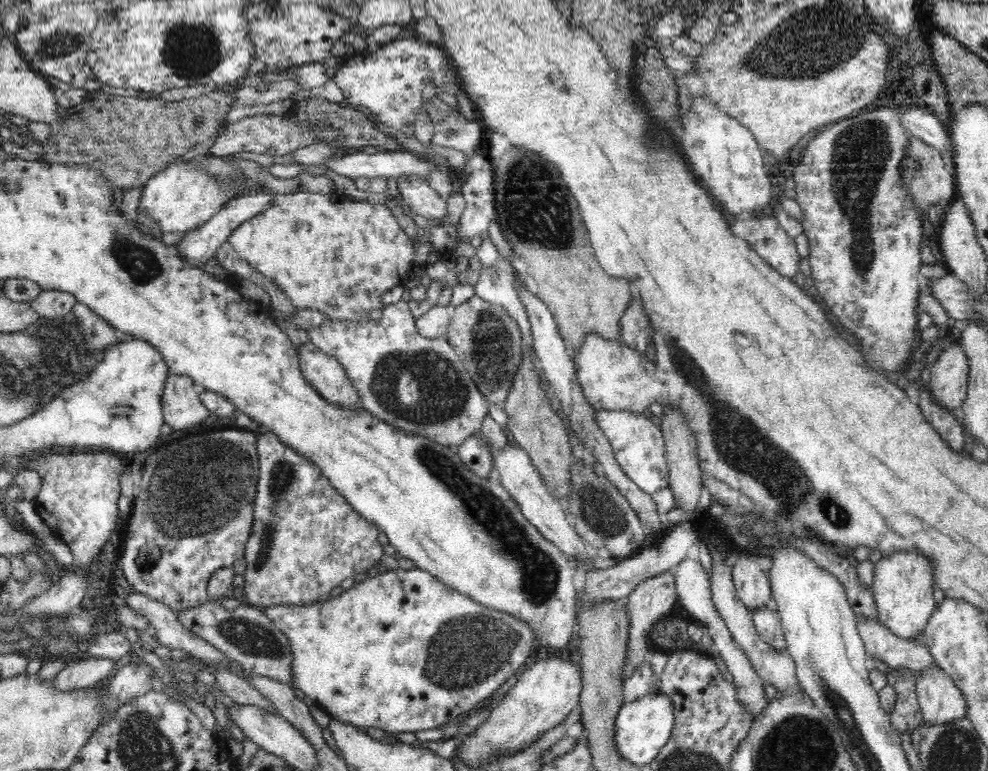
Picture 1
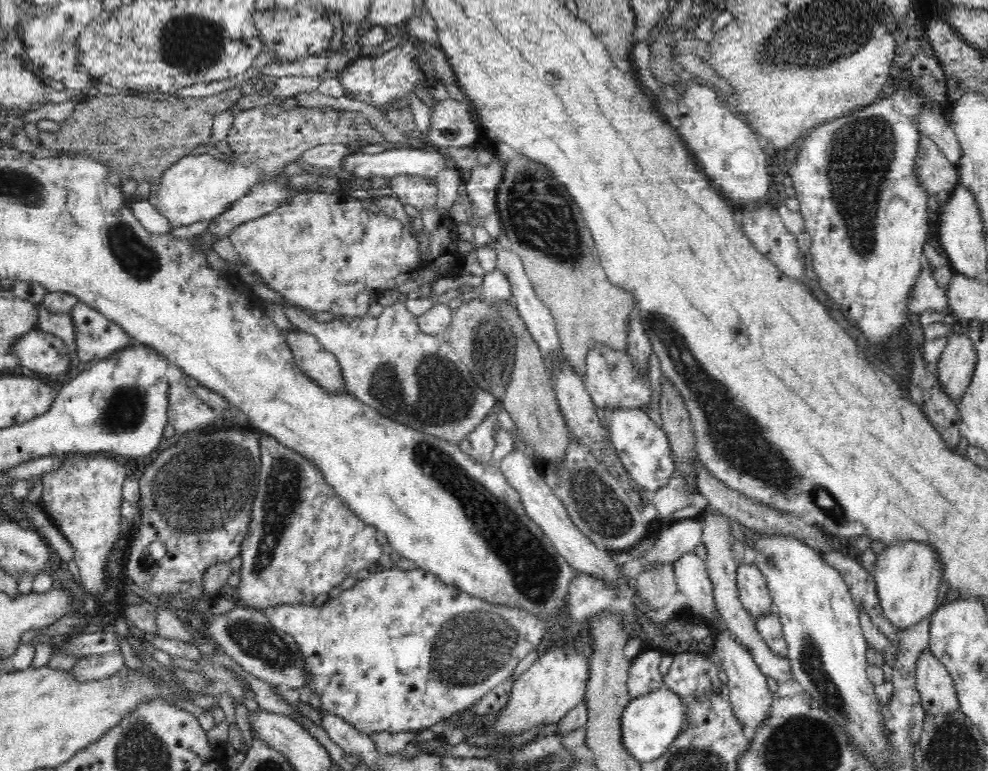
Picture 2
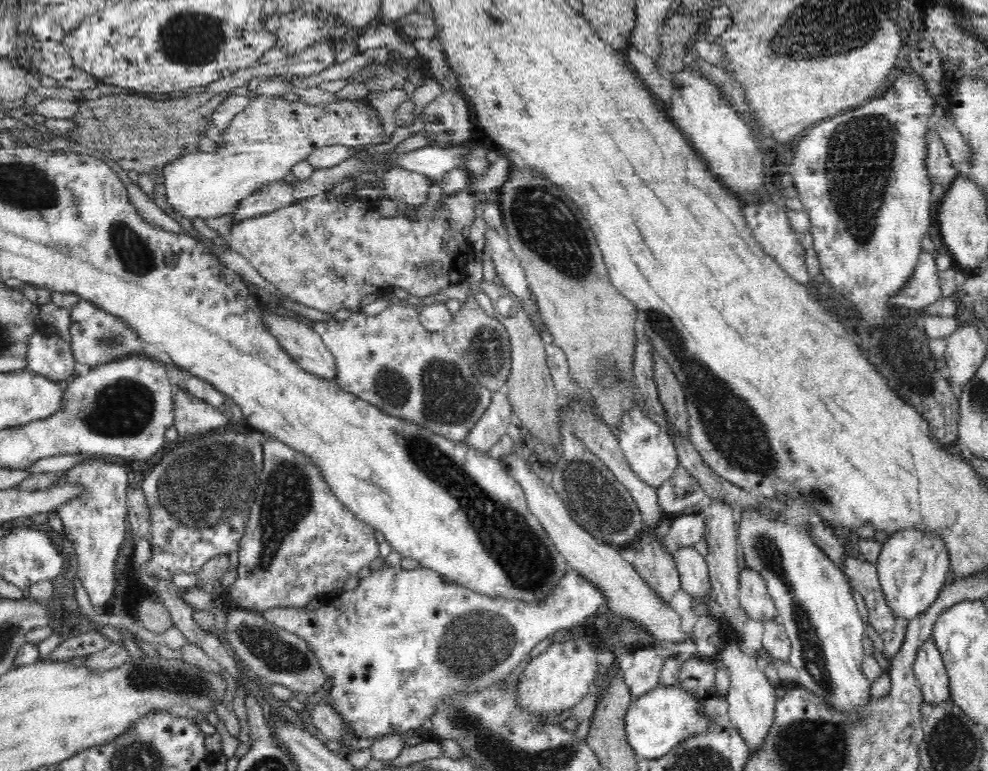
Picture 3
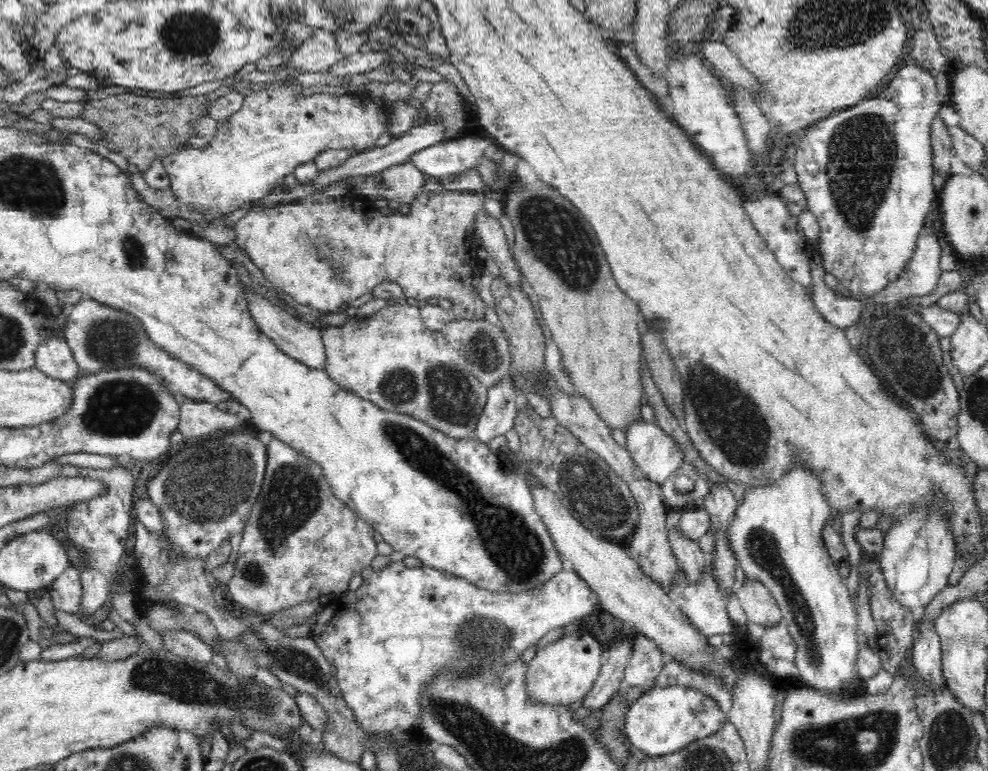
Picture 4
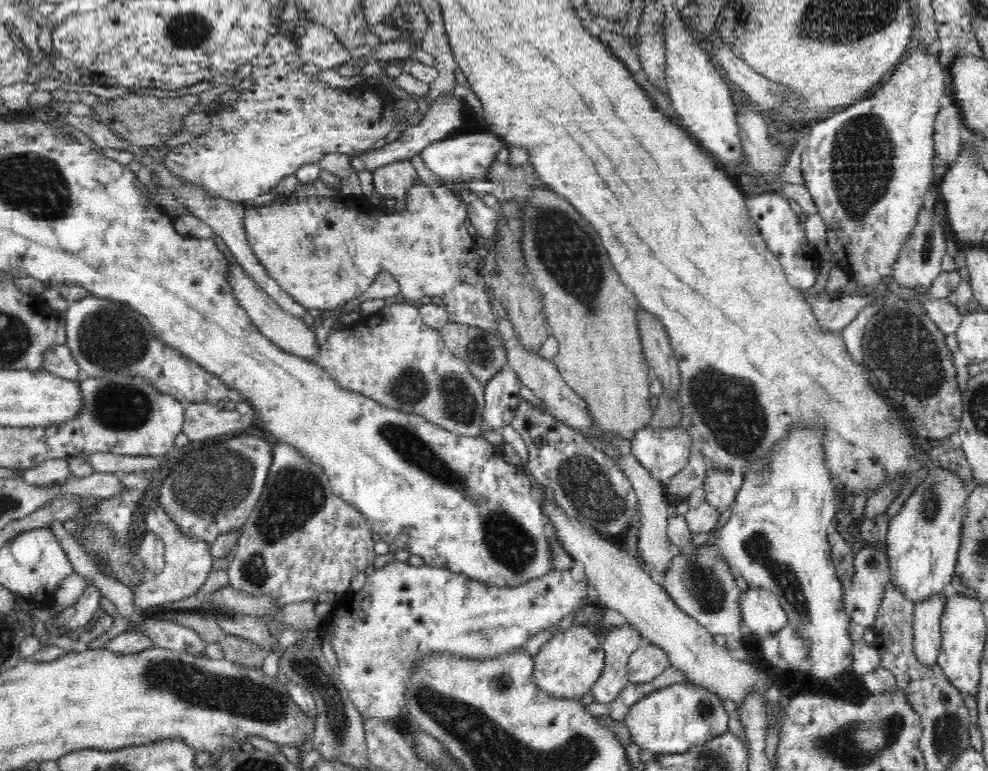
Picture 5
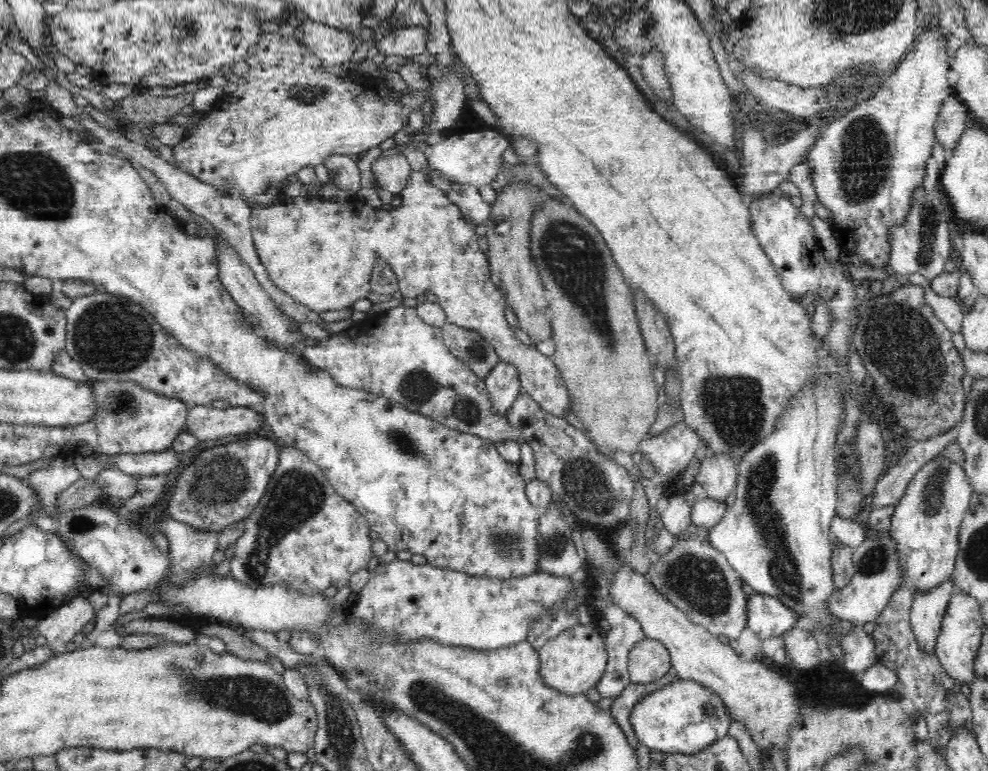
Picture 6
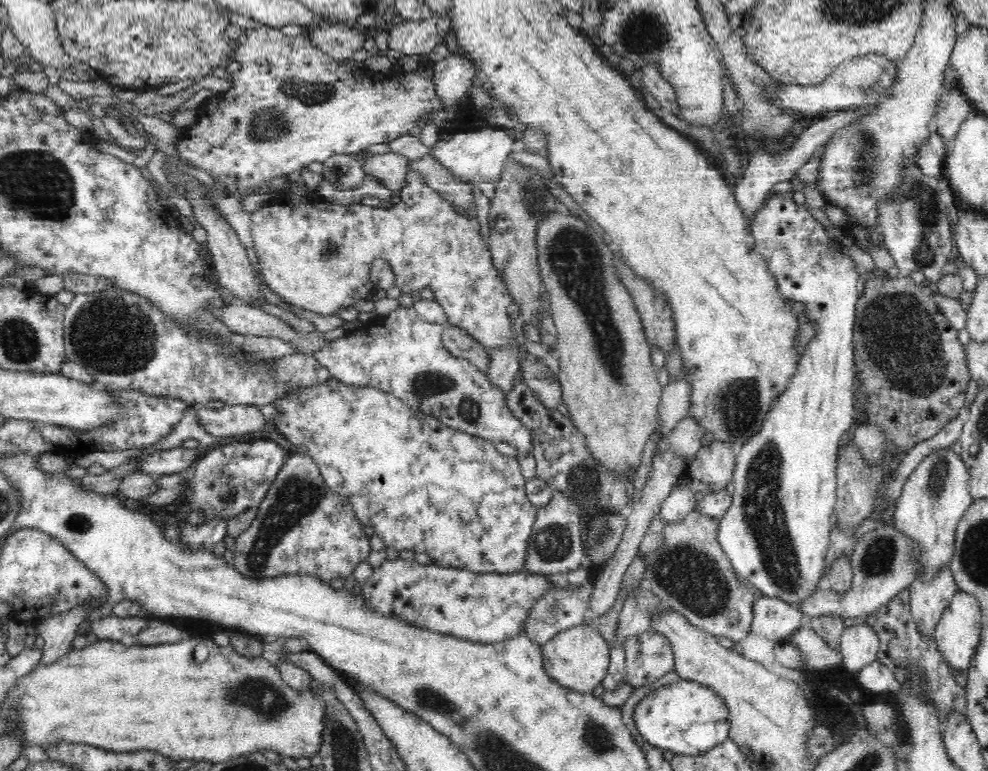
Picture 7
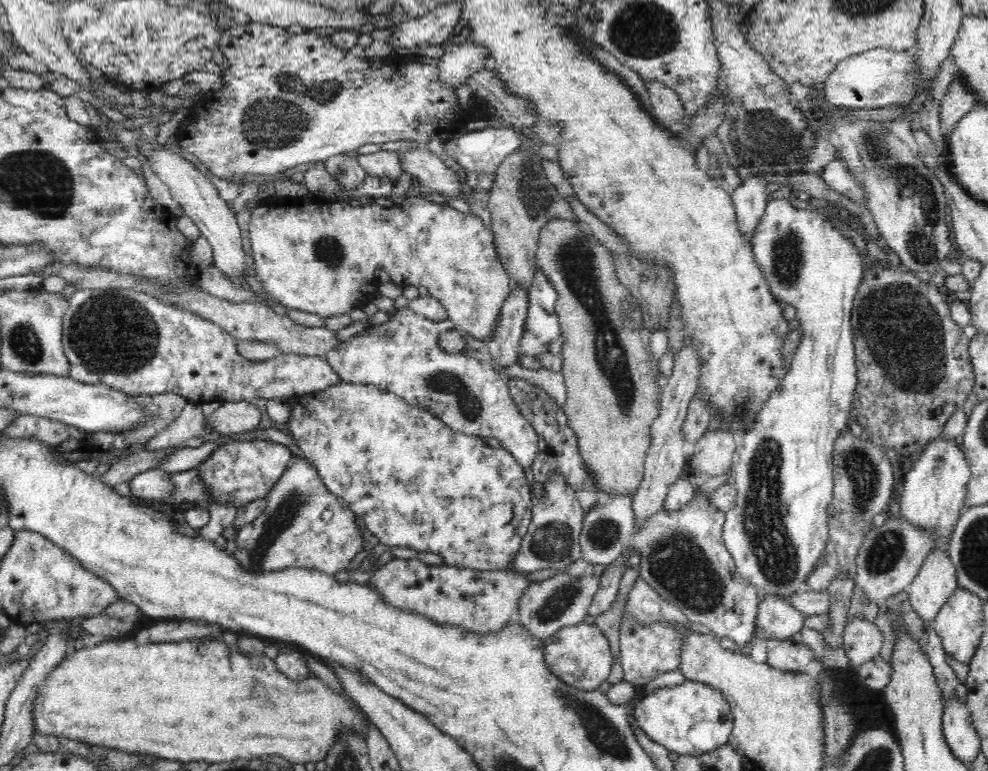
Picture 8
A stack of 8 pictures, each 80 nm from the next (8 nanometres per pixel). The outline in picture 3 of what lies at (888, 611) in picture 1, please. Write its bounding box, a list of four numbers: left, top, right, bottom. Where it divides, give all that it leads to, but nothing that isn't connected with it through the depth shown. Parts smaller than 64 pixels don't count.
[876,526,951,620]

